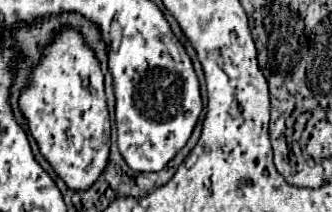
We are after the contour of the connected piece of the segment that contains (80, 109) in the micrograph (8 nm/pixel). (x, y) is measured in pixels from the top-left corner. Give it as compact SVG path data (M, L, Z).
M71 27L61 29L57 39L45 47L41 63L33 69L28 86L19 98L19 107L26 118L31 135L35 137L39 151L57 171L57 175L67 183L71 189L89 189L97 177L103 173L107 159L109 159L109 137L111 121L107 111L107 99L103 91L103 73L99 69L99 61L95 53L85 45L83 35L73 31Z

